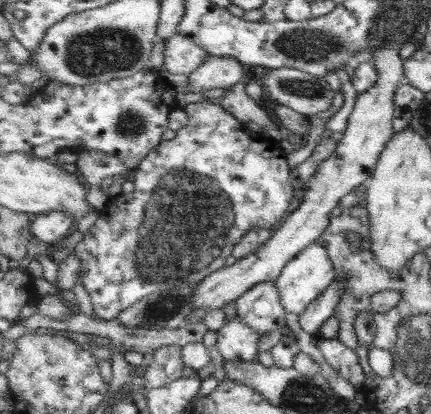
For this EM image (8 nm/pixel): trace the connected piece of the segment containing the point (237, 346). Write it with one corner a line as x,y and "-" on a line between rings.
239,316
227,321
218,331
215,343
223,360
255,361
260,334

